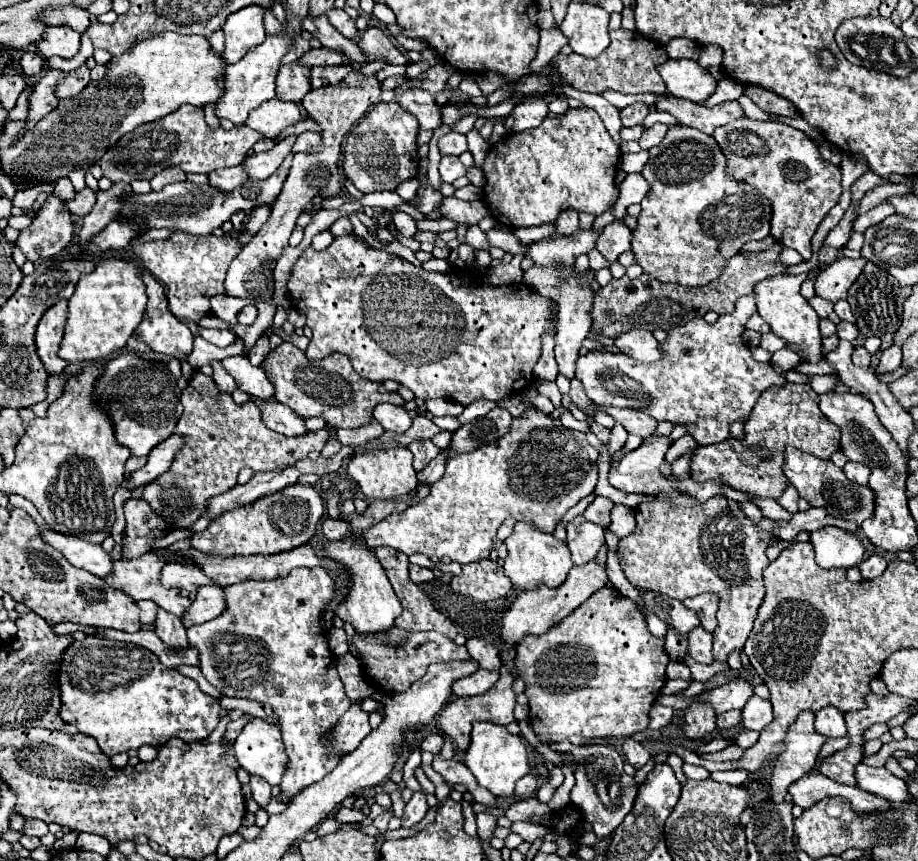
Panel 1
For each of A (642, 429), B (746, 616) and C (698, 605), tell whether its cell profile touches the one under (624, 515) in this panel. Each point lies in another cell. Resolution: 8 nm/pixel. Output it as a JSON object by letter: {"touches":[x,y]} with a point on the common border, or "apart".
{"A":"apart","B":{"touches":[634,526]},"C":"apart"}

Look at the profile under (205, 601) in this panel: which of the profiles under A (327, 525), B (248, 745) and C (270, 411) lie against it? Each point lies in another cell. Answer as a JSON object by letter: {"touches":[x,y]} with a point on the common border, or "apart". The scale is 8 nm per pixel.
{"A":"apart","B":"apart","C":"apart"}

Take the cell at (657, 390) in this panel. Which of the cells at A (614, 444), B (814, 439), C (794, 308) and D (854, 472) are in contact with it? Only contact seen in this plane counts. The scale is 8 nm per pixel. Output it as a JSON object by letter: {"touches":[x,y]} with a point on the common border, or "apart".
{"A":"apart","B":{"touches":[761,395]},"C":{"touches":[755,301]},"D":"apart"}

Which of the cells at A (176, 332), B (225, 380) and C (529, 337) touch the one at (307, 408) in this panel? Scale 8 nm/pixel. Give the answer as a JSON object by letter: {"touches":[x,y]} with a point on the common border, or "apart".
{"A":"apart","B":"apart","C":{"touches":[350,363]}}

